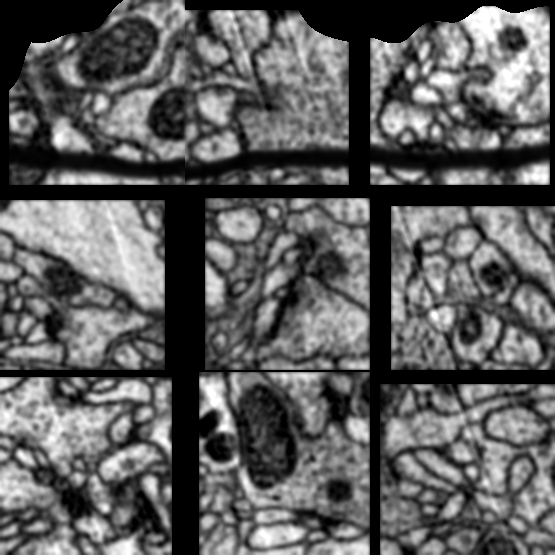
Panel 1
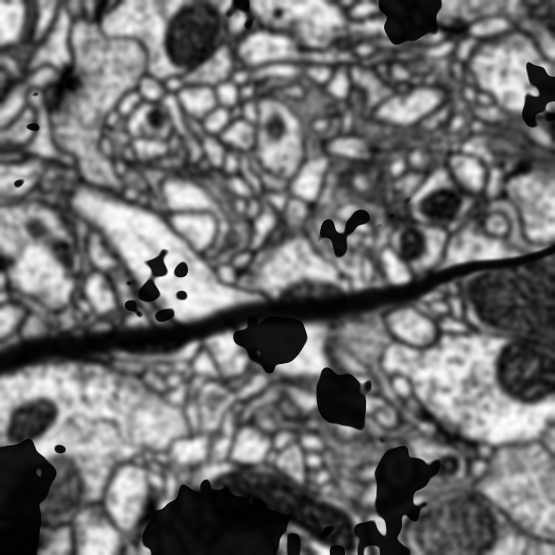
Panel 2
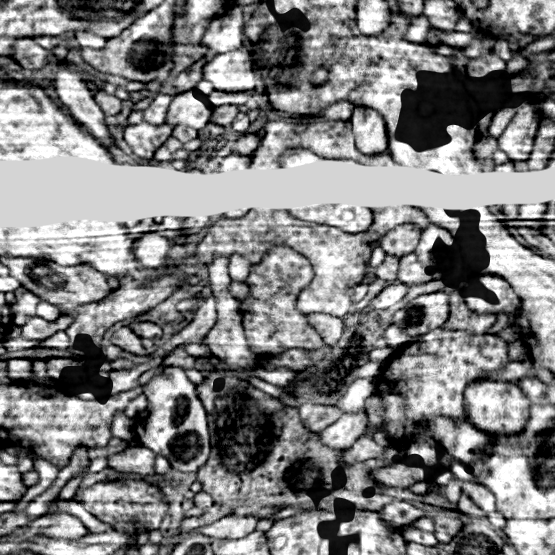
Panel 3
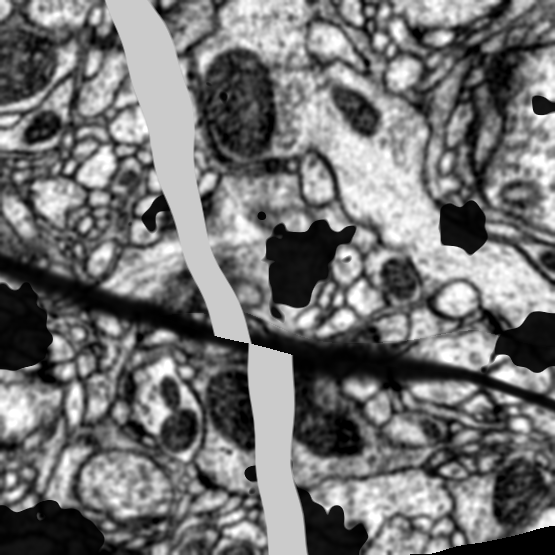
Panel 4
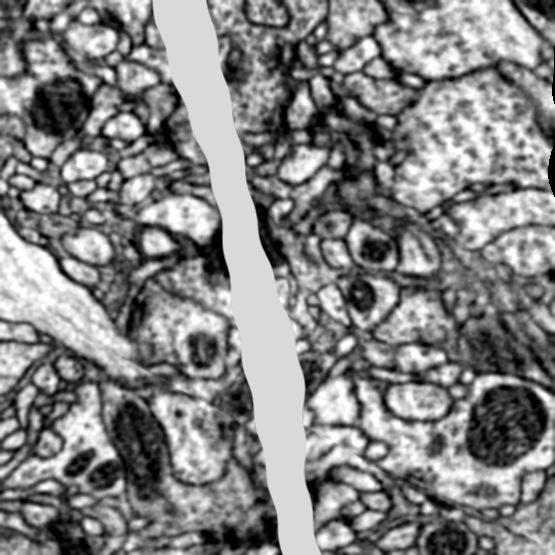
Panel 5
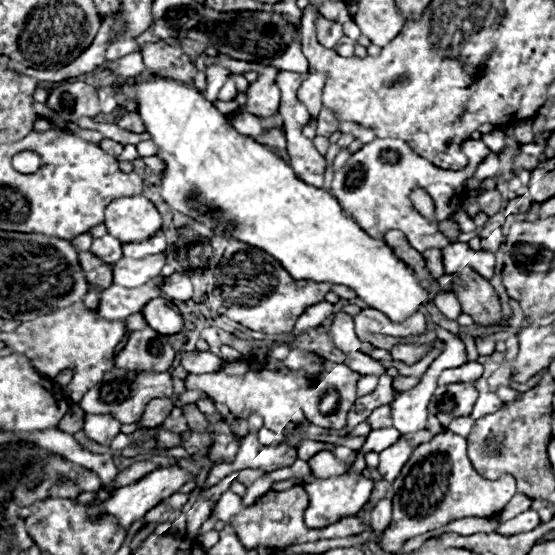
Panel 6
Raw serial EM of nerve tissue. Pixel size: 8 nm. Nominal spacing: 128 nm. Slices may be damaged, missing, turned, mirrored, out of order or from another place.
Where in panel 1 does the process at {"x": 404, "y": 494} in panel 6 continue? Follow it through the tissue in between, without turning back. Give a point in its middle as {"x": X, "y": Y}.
{"x": 167, "y": 118}

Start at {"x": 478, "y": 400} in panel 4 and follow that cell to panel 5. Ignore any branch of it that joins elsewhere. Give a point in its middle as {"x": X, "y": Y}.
{"x": 375, "y": 501}

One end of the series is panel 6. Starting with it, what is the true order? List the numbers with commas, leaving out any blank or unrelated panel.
6, 2, 5, 1, 3, 4

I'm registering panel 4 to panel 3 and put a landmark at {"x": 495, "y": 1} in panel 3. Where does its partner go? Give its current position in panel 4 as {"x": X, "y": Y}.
{"x": 434, "y": 0}

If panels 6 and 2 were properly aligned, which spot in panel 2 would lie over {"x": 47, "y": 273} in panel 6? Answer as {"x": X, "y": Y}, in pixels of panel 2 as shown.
{"x": 500, "y": 294}

